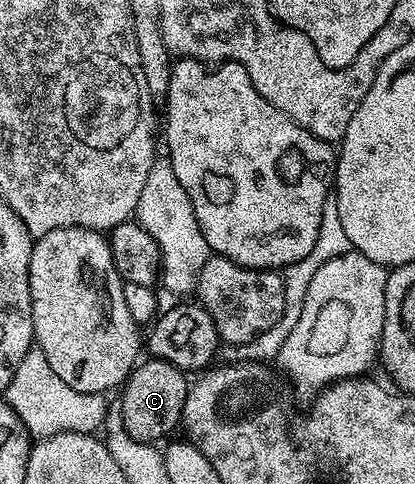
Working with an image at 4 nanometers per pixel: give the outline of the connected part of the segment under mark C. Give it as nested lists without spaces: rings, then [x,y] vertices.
[[[148,358],[141,361],[129,375],[120,392],[122,398],[123,428],[132,438],[147,442],[158,442],[174,426],[179,425],[183,404],[189,390],[189,379],[182,371],[167,361]]]

